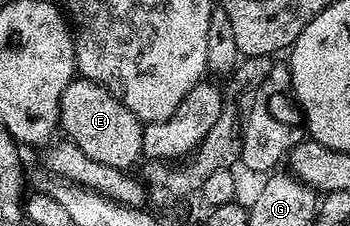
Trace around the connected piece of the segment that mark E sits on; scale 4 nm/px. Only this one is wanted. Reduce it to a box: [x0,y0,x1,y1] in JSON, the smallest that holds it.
[59,78,143,170]

